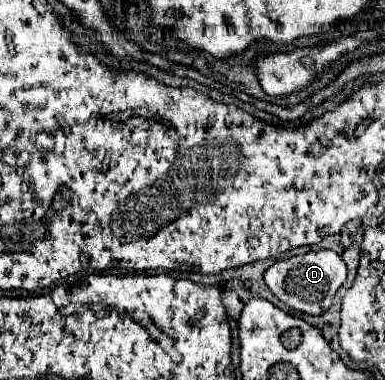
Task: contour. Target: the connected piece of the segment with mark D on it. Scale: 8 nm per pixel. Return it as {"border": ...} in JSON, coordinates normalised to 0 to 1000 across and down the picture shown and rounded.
{"border":[[[862,658],[795,663],[784,674],[722,684],[686,716],[686,742],[722,789],[732,789],[758,816],[810,826],[810,832],[842,826],[857,811],[868,774],[894,747],[894,737],[899,737],[899,695]]]}

